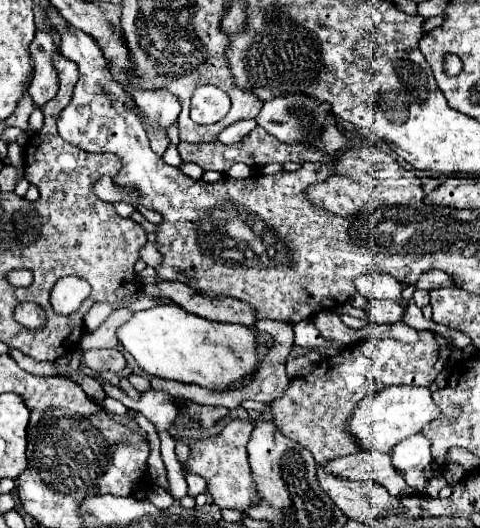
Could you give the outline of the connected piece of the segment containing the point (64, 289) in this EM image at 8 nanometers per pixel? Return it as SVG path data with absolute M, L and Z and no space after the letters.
M66 276L57 281L51 293L51 305L60 315L78 311L91 294L91 285L77 276Z

